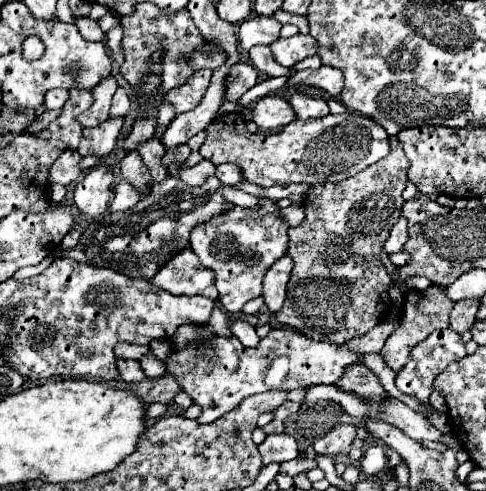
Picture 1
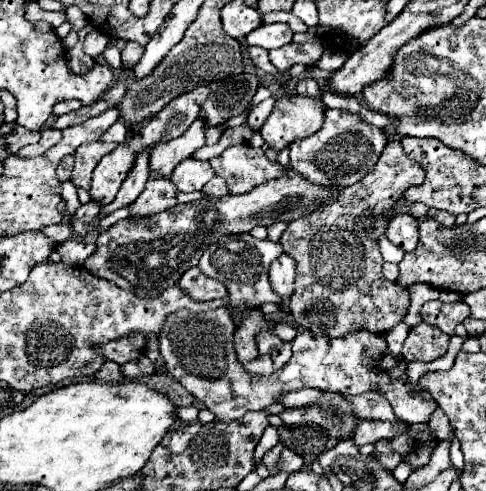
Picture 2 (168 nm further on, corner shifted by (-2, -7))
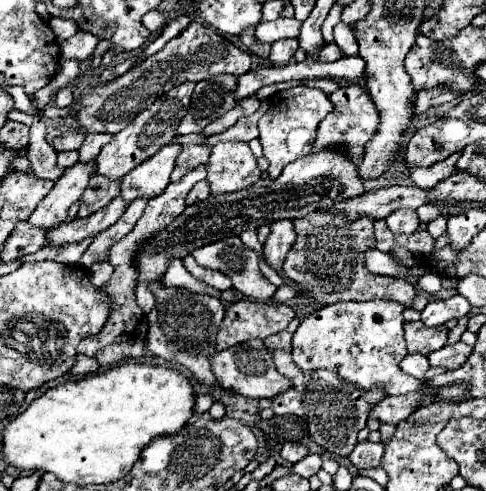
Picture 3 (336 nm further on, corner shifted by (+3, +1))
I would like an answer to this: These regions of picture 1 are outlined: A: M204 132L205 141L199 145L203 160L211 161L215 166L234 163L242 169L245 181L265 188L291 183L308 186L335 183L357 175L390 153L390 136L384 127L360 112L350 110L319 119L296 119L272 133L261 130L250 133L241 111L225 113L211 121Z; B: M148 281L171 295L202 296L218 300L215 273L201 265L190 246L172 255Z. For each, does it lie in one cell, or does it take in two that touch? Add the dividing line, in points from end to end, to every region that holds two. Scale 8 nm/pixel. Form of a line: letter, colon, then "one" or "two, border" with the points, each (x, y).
A: one
B: one

